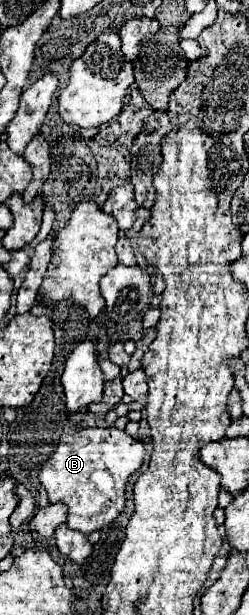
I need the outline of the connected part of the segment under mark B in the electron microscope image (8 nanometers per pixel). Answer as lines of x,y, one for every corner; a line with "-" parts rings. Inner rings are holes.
115,427
107,429
77,429
75,433
63,435
57,443
55,453
47,459
47,463
39,471
39,481
45,487
49,495
49,503
65,503
69,509
69,529
77,529
85,535
103,529
109,525
125,507
125,483
127,479
141,467
143,463
143,443
135,437
127,435
125,431
119,431

